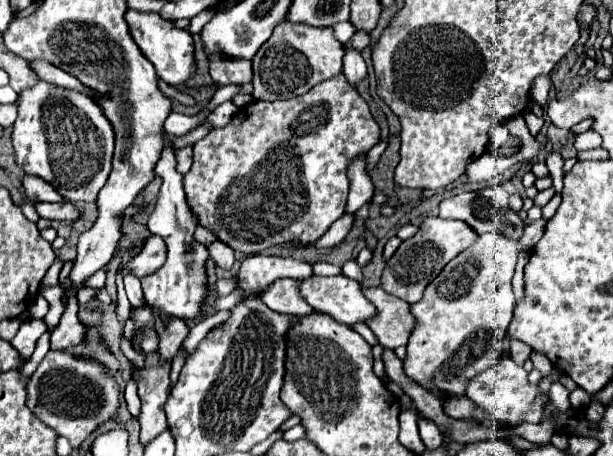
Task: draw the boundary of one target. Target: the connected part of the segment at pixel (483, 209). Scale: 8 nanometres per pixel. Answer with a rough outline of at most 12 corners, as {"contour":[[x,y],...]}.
{"contour":[[504,186],[440,202],[440,216],[478,234],[524,234]]}

